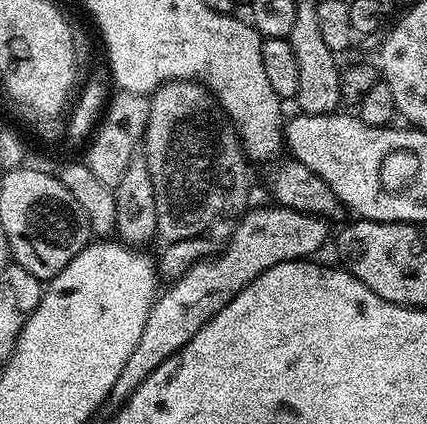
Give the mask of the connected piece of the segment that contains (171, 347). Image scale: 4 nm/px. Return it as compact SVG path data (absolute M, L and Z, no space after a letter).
M268 204L258 210L246 209L237 221L237 227L231 231L224 243L225 251L214 253L212 256L194 262L186 274L181 275L172 283L170 290L162 289L153 300L149 310L147 324L143 324L143 336L139 336L139 344L135 344L135 352L127 356L127 364L123 364L123 372L119 372L119 380L115 380L115 388L111 388L108 405L120 407L167 360L172 354L181 353L182 348L251 280L263 276L267 268L275 268L280 262L295 262L309 260L313 254L329 238L330 223L314 214L300 214L286 206Z

